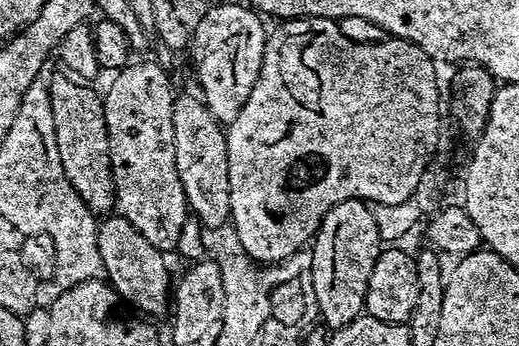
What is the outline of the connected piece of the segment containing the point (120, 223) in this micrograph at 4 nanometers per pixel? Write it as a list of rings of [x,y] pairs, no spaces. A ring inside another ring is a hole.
[[[119,213],[101,218],[96,232],[98,253],[102,253],[107,282],[120,294],[121,300],[148,317],[162,314],[167,307],[169,310],[170,279],[168,283],[168,267],[164,264],[162,252],[150,245],[150,241],[146,241],[146,237],[142,237],[142,233],[138,233],[134,225],[130,225],[130,221],[126,221]]]

